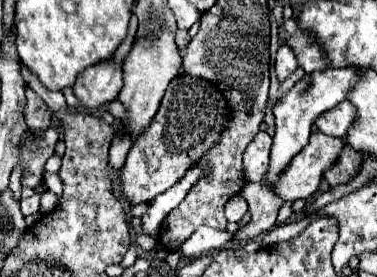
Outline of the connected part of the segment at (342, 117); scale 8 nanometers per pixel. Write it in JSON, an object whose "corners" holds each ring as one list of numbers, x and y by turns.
{"corners":[[344,100,340,102,338,106,334,106,332,110,320,114,316,118,316,126,320,132,328,134,328,136,338,136,338,138,344,138,344,134,348,132,348,128,352,126,352,118,356,114,356,108]]}

